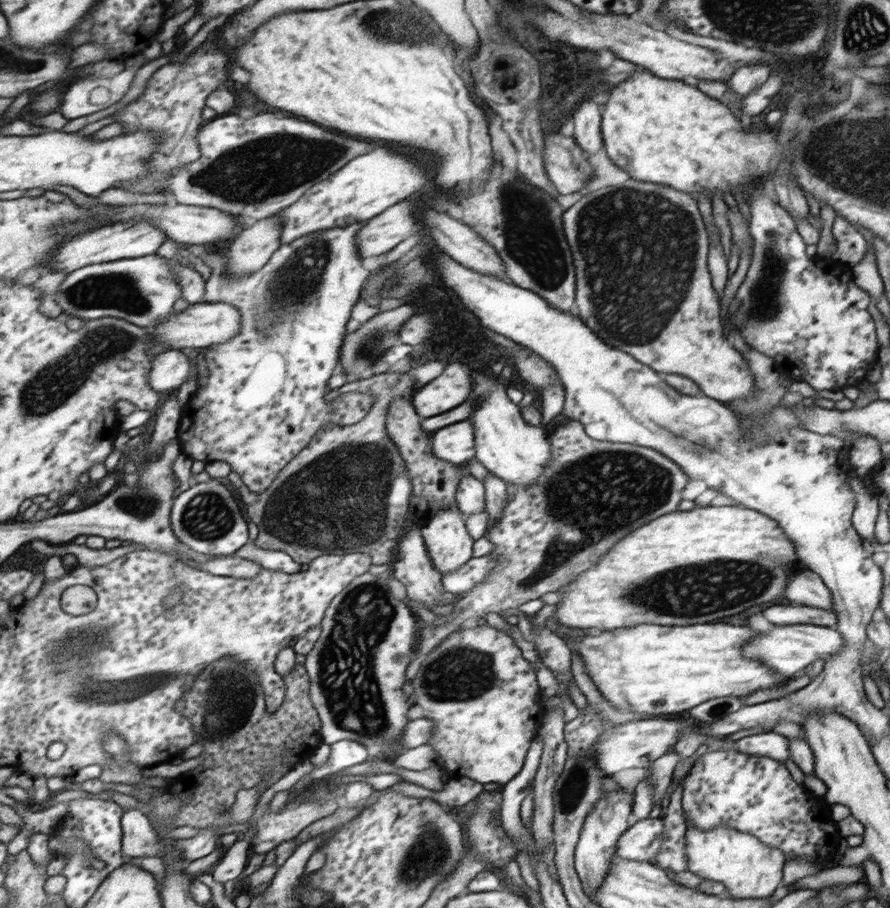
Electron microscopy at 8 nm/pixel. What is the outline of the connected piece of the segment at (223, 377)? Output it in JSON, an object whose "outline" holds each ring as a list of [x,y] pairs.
{"outline":[[[363,221],[356,222],[353,225],[345,225],[344,227],[337,227],[336,229],[327,229],[317,231],[298,238],[289,244],[282,244],[280,249],[272,256],[272,260],[264,266],[263,269],[256,273],[243,275],[242,277],[228,277],[226,275],[226,264],[228,261],[225,251],[215,250],[213,245],[190,245],[188,248],[195,256],[205,262],[207,266],[212,268],[212,274],[208,280],[208,286],[205,290],[206,294],[204,300],[207,303],[226,302],[234,304],[242,314],[242,329],[241,332],[225,344],[213,345],[210,350],[203,353],[207,369],[208,380],[205,387],[197,387],[197,391],[191,395],[187,404],[182,410],[182,419],[180,422],[179,439],[182,443],[182,450],[191,455],[194,460],[201,460],[204,464],[211,464],[211,462],[226,462],[231,466],[231,470],[237,472],[242,476],[243,482],[253,492],[265,492],[280,476],[280,472],[297,456],[300,452],[307,448],[312,438],[316,436],[317,432],[322,430],[324,426],[334,422],[339,426],[347,426],[348,424],[355,424],[359,422],[372,405],[373,396],[365,391],[363,393],[346,392],[340,394],[334,401],[327,404],[325,402],[325,394],[329,392],[328,382],[329,378],[339,370],[340,358],[343,356],[343,346],[345,336],[345,322],[349,320],[353,304],[359,296],[361,284],[365,282],[367,270],[361,268],[361,260],[359,260],[359,247],[356,243],[356,233],[364,226]]]}

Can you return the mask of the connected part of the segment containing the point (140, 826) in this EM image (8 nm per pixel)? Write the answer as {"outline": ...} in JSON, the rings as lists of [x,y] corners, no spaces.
{"outline":[[[125,809],[122,820],[124,838],[122,850],[125,856],[158,856],[164,858],[166,848],[160,844],[160,837],[150,818],[142,810]]]}

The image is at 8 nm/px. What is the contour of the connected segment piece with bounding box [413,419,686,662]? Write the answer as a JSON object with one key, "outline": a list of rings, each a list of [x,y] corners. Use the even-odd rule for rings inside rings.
{"outline":[[[573,419],[548,432],[551,443],[552,460],[542,470],[541,476],[531,487],[507,485],[505,509],[495,525],[485,530],[485,538],[493,544],[492,551],[487,555],[493,558],[495,567],[481,582],[470,591],[461,594],[455,601],[455,611],[441,615],[441,625],[421,622],[419,648],[413,654],[413,662],[421,662],[425,654],[429,654],[437,645],[444,641],[466,618],[482,618],[489,612],[503,612],[509,608],[519,608],[525,602],[538,599],[546,592],[555,592],[575,580],[575,577],[594,565],[604,557],[605,552],[619,542],[625,534],[635,528],[651,522],[657,516],[669,514],[677,508],[683,498],[685,474],[679,466],[662,455],[660,451],[634,444],[607,442],[589,438],[584,425]],[[643,502],[647,508],[639,508]]]}

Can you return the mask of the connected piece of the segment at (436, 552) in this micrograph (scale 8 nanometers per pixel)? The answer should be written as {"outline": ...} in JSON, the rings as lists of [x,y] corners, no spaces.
{"outline":[[[443,509],[422,527],[421,535],[440,574],[457,570],[471,560],[473,540],[467,536],[461,512]]]}

